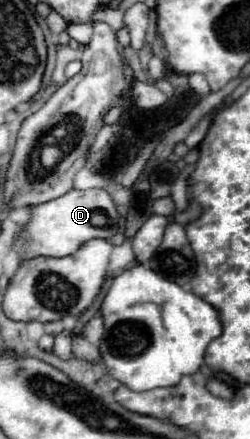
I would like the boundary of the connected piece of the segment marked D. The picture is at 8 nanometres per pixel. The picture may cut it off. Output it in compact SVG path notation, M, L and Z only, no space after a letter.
M72 189L54 201L38 205L26 225L26 233L30 239L22 243L22 259L38 255L68 257L90 239L112 239L120 233L120 215L112 197L104 189Z

